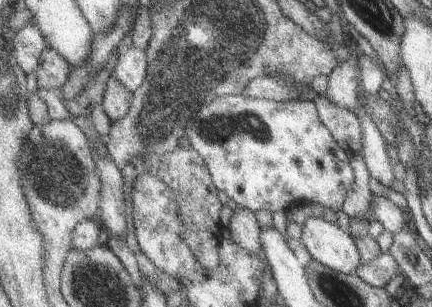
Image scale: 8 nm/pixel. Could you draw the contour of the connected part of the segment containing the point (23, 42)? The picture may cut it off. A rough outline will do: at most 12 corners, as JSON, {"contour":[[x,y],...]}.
{"contour":[[40,25],[17,32],[16,56],[35,73],[49,47]]}

